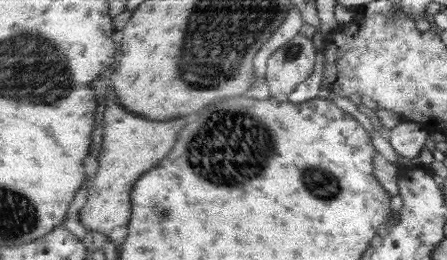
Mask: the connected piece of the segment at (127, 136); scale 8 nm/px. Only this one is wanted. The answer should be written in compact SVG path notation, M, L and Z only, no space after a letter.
M108 99L106 131L104 134L104 151L100 156L99 172L94 184L87 192L87 201L79 211L79 221L88 231L94 230L104 235L110 235L114 227L128 226L133 215L133 193L138 179L147 171L161 165L169 155L178 139L180 129L186 125L186 119L172 121L148 121L116 101Z

